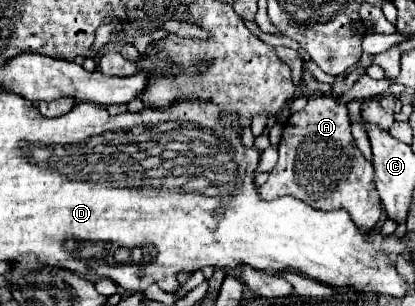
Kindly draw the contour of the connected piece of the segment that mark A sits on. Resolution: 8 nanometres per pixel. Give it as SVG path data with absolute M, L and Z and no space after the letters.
M314 94L304 110L294 112L282 132L278 146L278 164L270 172L266 184L258 188L264 200L278 196L294 196L318 210L344 208L358 230L370 232L380 218L382 206L374 188L374 170L350 134L346 104L336 102L336 94Z

